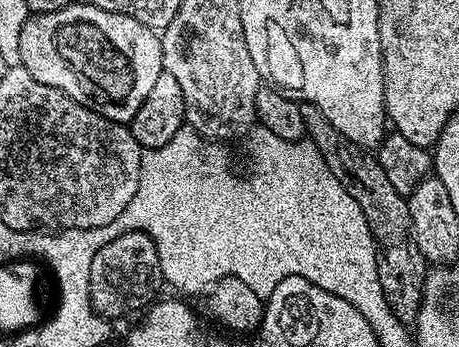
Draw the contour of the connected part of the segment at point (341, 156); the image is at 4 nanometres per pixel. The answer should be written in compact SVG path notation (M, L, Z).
M301 103L300 109L307 139L320 151L326 166L330 166L334 178L342 182L350 198L354 198L354 202L362 206L362 214L366 214L366 222L376 240L378 278L382 282L386 302L405 326L411 325L420 315L424 277L430 271L430 264L424 259L422 250L418 250L406 197L394 190L390 178L386 178L386 170L382 170L379 159L369 149L359 148L341 132L334 130L334 126L330 126L330 118L326 118L326 114L318 110L318 106Z

